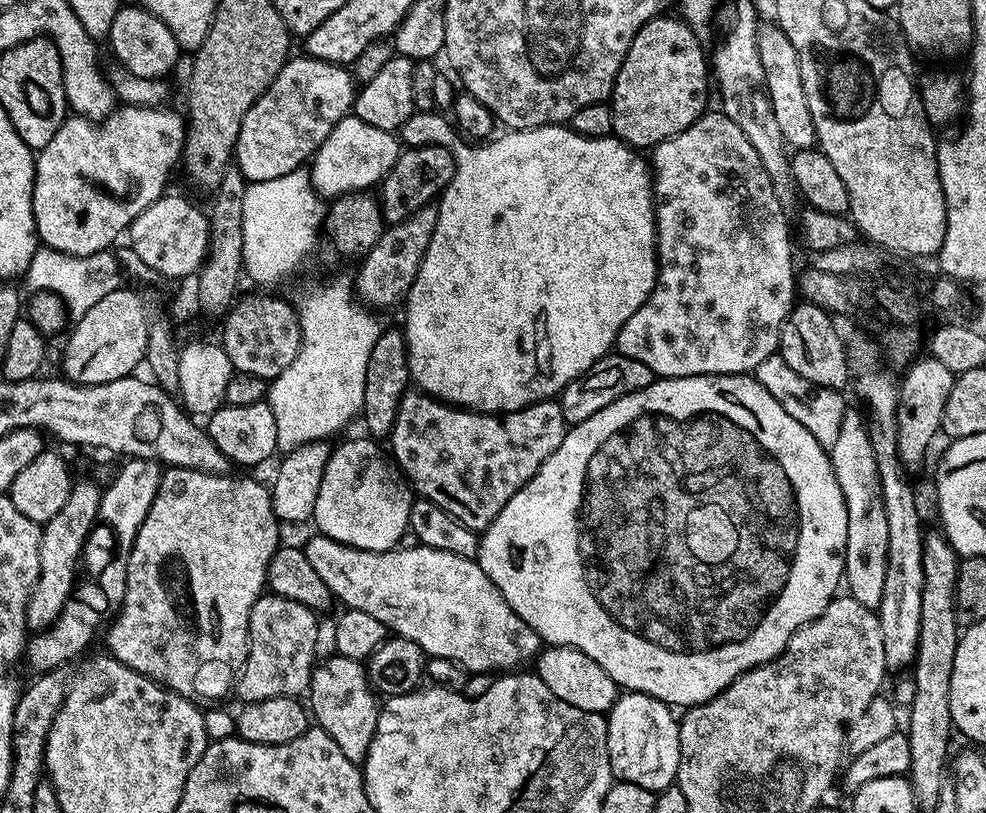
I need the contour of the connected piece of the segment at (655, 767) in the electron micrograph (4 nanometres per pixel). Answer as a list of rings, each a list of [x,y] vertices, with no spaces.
[[[625,691],[617,697],[606,713],[606,750],[610,754],[610,770],[617,781],[642,786],[657,794],[675,785],[680,761],[680,726],[677,713],[672,712],[675,711],[669,705],[644,692]]]

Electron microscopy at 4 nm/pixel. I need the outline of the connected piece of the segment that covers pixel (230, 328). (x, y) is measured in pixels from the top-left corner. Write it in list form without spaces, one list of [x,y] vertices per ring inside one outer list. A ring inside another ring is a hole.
[[[248,296],[241,298],[228,310],[225,315],[224,328],[220,345],[226,350],[227,357],[235,371],[246,374],[257,375],[263,380],[271,381],[278,374],[290,366],[297,356],[297,350],[300,349],[301,326],[297,309],[278,299],[268,298],[266,296]]]

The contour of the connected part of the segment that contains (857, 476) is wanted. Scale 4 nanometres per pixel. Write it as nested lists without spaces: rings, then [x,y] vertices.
[[[852,406],[845,407],[842,430],[830,450],[834,478],[842,490],[848,515],[848,537],[844,551],[844,580],[847,591],[862,606],[876,610],[880,607],[882,586],[886,582],[886,562],[888,561],[888,531],[884,500],[880,497],[880,475],[874,462],[874,450],[868,437],[865,417]]]

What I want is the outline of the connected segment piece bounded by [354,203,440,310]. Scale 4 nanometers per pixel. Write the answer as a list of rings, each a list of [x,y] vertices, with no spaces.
[[[435,203],[422,206],[410,218],[401,224],[388,224],[382,238],[374,242],[374,246],[359,261],[360,269],[354,275],[354,292],[367,307],[373,310],[392,308],[408,295],[410,286],[422,266],[422,258],[430,246],[430,238],[434,238],[434,230],[438,226],[439,207]]]

